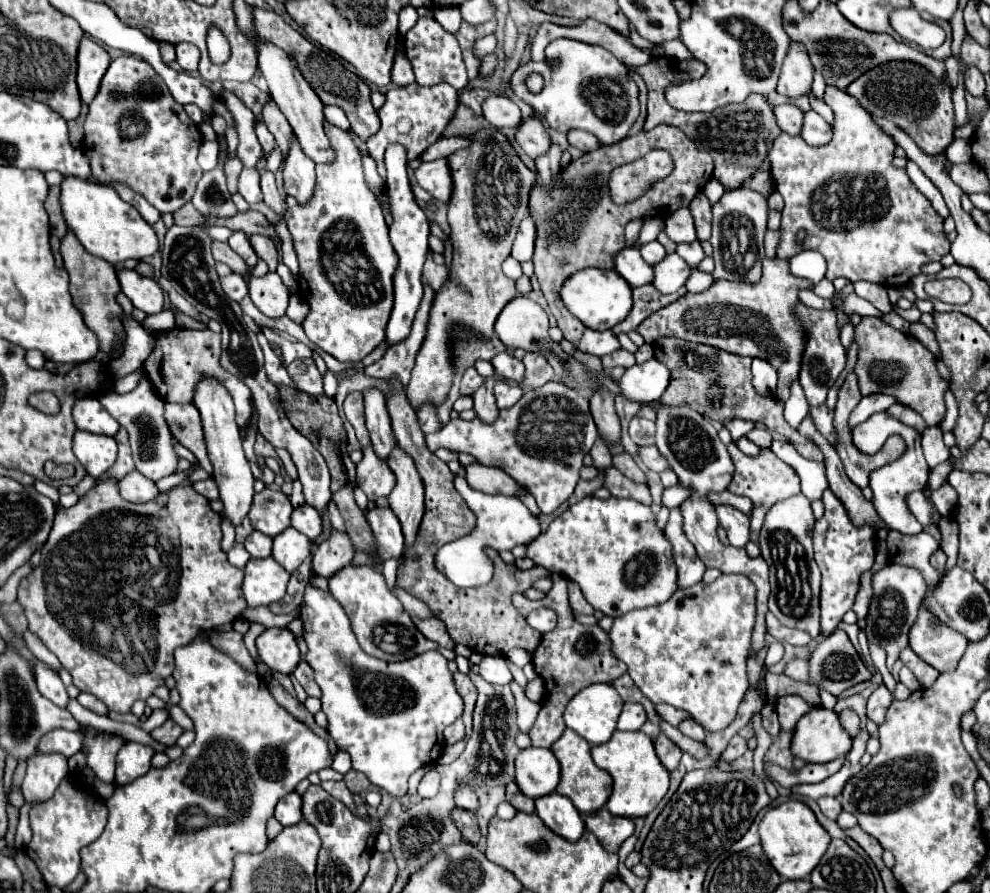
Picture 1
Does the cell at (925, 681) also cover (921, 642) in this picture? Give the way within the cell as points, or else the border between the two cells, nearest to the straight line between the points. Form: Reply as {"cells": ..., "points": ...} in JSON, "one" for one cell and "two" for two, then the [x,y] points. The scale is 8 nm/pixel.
{"cells":"two","points":[[909,646],[918,657],[927,661],[928,665],[937,669],[941,674]]}

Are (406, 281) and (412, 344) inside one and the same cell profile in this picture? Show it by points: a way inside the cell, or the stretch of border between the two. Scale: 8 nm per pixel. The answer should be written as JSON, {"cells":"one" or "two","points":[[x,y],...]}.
{"cells":"two","points":[[390,346],[397,345],[398,343],[405,341],[410,336],[411,328],[416,313],[418,312],[420,303],[422,302],[424,286]]}

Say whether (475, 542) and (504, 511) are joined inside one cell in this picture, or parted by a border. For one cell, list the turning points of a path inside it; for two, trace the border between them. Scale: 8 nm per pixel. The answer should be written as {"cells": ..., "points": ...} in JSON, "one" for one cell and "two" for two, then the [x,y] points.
{"cells":"one","points":[[493,528]]}

